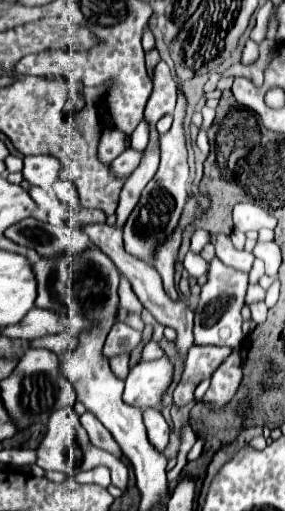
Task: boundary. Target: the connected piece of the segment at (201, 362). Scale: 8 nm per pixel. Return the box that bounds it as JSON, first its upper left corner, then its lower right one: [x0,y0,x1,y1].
[174,345,230,407]

